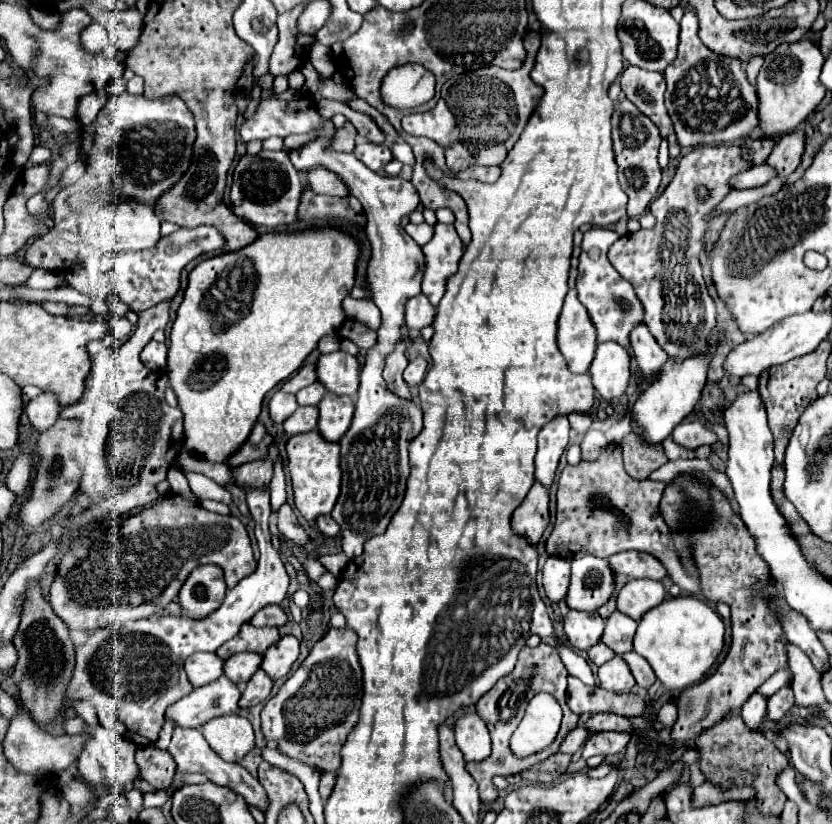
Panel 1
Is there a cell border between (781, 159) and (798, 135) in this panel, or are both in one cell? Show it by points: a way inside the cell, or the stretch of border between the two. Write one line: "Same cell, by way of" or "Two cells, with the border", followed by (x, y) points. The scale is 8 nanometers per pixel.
Same cell, by way of (780, 156)

